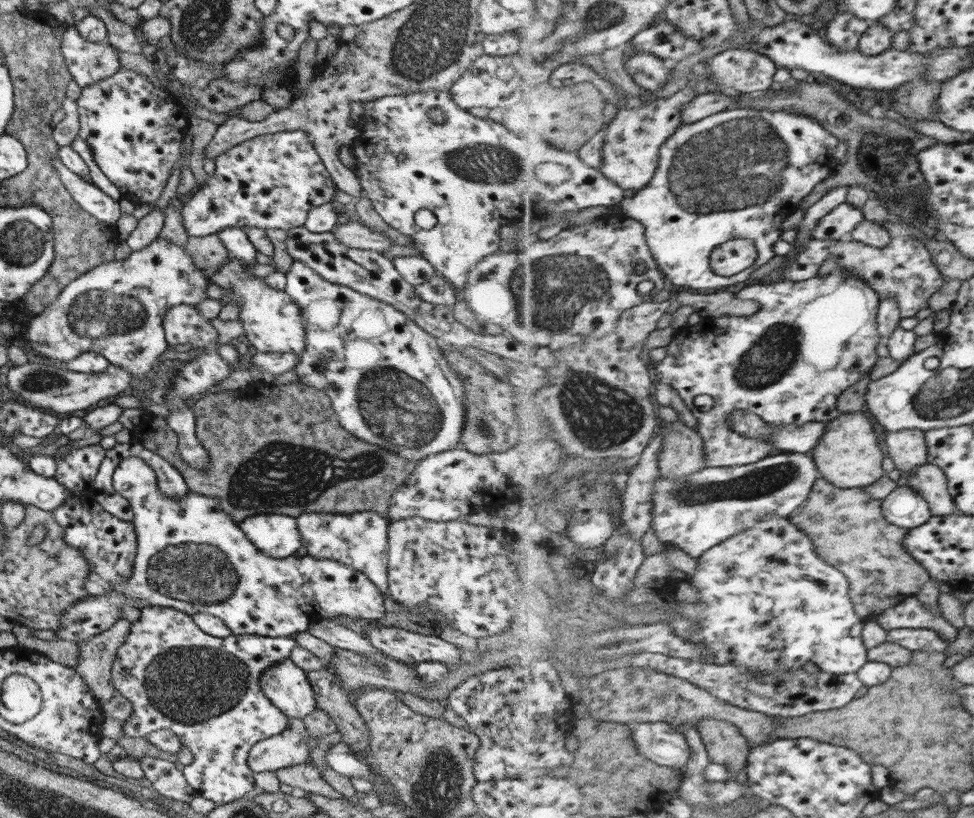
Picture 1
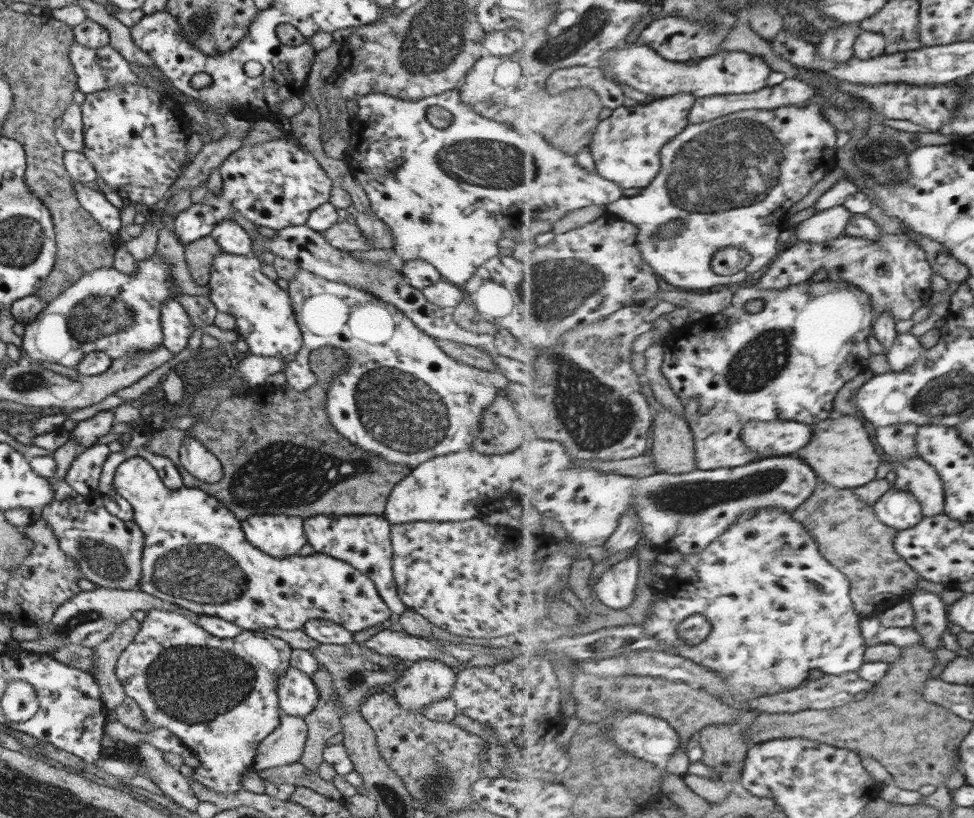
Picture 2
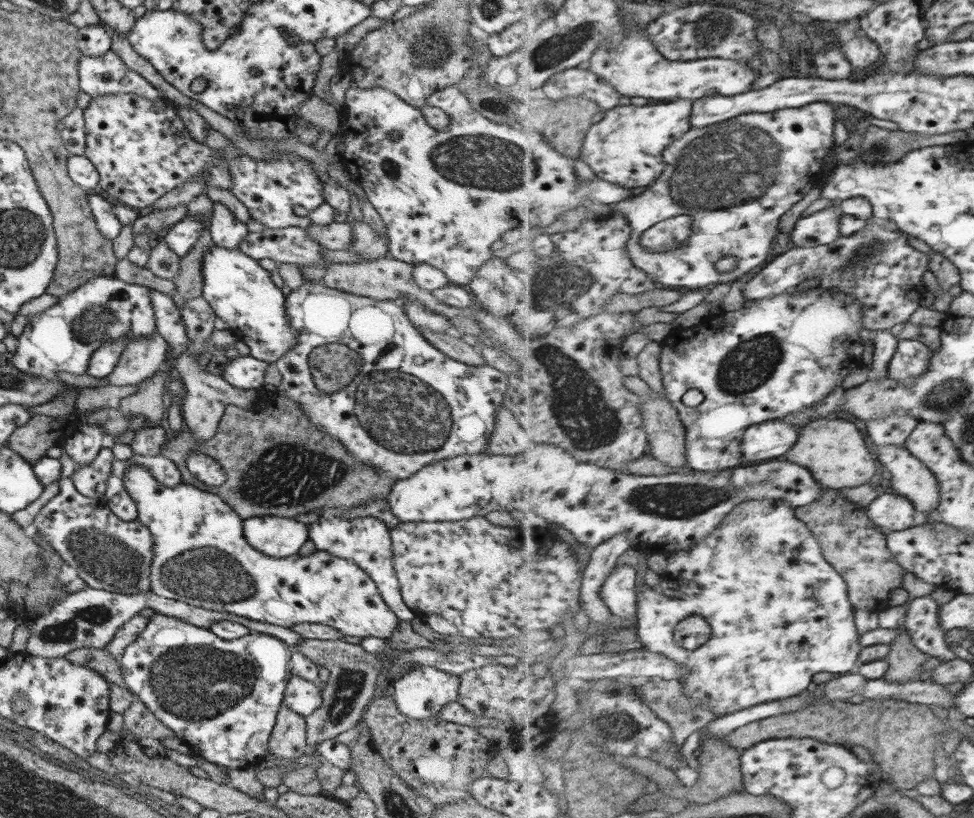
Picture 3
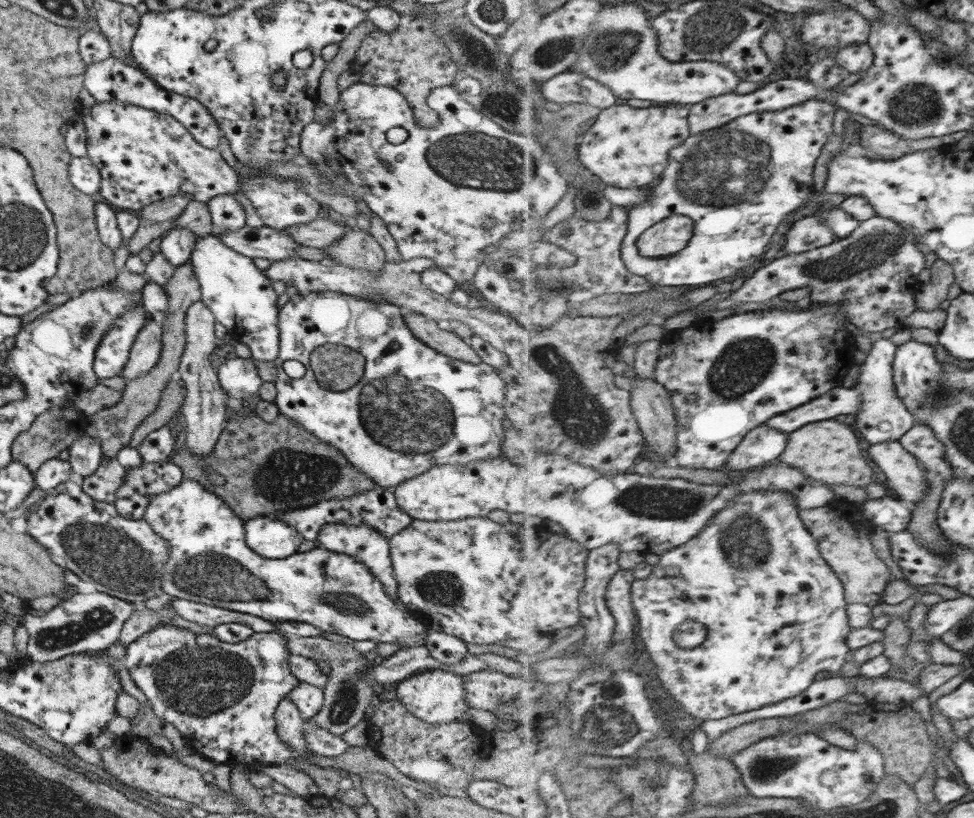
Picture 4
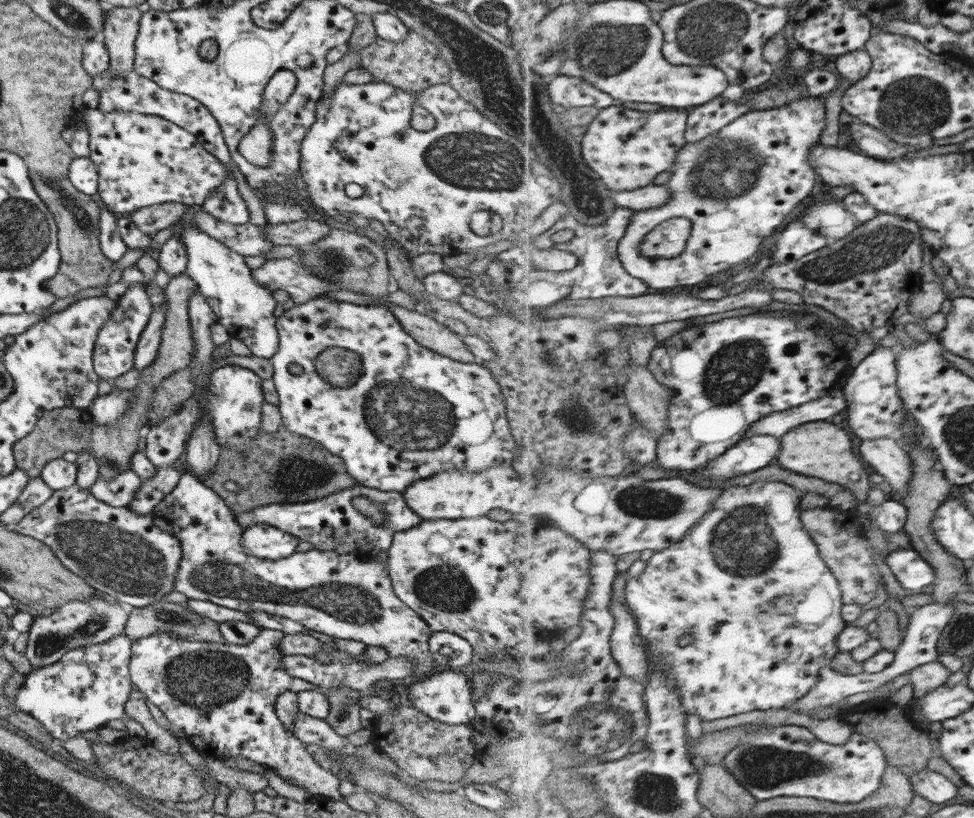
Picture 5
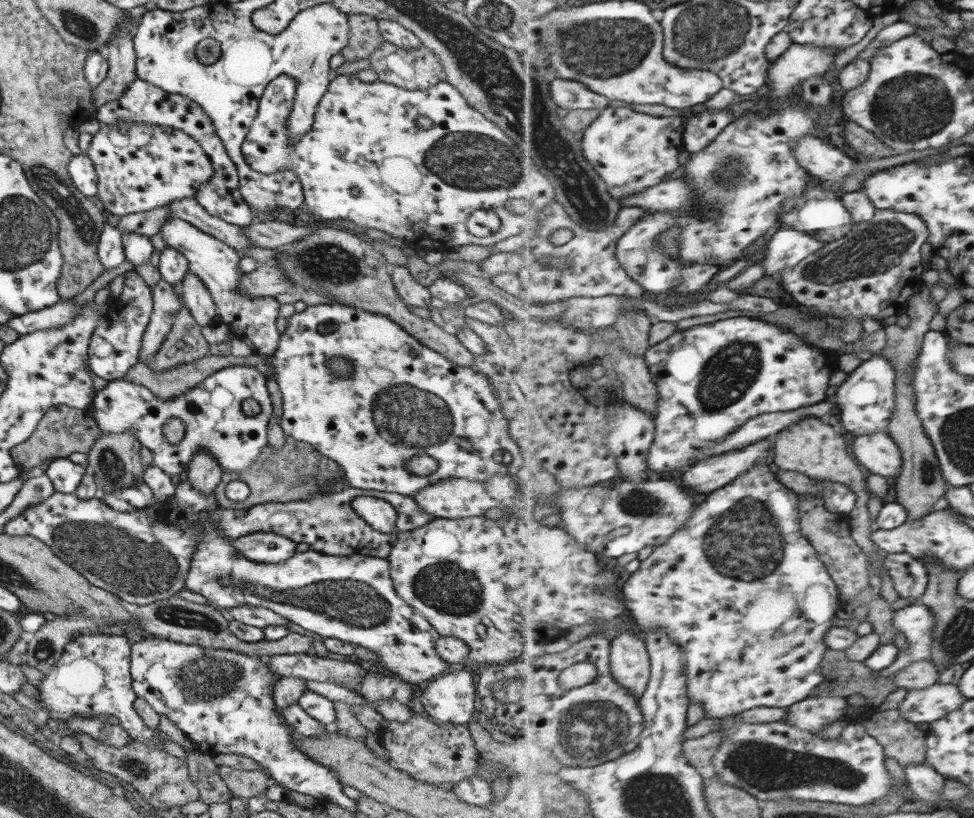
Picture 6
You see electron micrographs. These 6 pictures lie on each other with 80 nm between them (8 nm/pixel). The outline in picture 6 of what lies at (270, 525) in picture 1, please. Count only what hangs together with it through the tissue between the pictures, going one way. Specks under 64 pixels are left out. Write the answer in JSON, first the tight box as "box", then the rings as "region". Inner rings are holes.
{"box":[232,532,296,564],"region":[[[252,532],[232,540],[232,547],[243,558],[259,564],[277,564],[293,556],[296,542],[275,532]]]}

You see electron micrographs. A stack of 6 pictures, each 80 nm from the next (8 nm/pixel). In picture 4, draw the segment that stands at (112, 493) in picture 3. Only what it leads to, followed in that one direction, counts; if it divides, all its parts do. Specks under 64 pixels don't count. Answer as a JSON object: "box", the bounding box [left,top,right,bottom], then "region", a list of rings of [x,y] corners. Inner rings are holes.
{"box":[114,460,182,520],"region":[[[169,460],[148,463],[142,461],[136,468],[124,467],[124,478],[114,492],[115,512],[121,518],[139,520],[143,517],[147,493],[167,492],[182,479],[181,469]]]}

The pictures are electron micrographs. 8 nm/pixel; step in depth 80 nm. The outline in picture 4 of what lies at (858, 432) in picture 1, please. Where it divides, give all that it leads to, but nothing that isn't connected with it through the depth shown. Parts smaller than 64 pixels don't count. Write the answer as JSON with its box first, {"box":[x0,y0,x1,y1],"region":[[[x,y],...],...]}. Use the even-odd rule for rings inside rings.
{"box":[779,420,878,489],"region":[[[837,420],[813,422],[789,434],[787,450],[781,454],[779,461],[795,464],[795,468],[803,468],[807,476],[815,480],[823,480],[823,483],[827,485],[844,484],[865,489],[865,486],[869,486],[874,481],[873,474],[878,473],[878,470],[871,468],[869,460],[865,458],[859,436],[849,426]]]}

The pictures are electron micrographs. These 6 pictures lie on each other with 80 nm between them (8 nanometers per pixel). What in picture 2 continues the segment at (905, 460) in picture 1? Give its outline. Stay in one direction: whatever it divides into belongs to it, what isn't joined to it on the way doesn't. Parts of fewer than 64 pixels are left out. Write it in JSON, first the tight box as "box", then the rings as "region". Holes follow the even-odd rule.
{"box":[875,424,921,458],"region":[[[917,424],[875,426],[875,440],[891,458],[921,458],[917,447],[918,427]]]}

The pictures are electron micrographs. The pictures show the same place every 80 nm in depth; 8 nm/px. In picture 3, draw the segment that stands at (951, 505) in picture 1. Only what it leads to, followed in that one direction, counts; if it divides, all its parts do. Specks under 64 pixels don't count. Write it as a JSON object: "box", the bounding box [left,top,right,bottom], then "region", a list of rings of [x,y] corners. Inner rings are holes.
{"box":[876,446,940,516],"region":[[[883,446],[876,452],[881,467],[893,478],[891,487],[896,494],[911,500],[921,516],[938,513],[940,482],[922,460],[901,446]]]}

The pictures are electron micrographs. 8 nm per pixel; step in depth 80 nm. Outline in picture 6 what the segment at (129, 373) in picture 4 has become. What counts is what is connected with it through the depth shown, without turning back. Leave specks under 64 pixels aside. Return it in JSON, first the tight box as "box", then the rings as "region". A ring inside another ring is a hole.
{"box":[138,279,182,363],"region":[[[159,279],[151,290],[152,313],[142,334],[141,348],[138,352],[139,363],[147,363],[147,360],[144,360],[154,356],[158,351],[171,328],[174,314],[182,307],[182,302],[172,286],[164,280]]]}

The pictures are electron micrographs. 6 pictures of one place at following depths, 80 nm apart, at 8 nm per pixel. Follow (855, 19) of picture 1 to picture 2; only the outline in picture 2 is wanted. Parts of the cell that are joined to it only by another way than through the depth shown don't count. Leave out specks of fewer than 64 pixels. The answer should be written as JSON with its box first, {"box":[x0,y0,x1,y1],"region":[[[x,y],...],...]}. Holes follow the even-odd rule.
{"box":[819,20,864,62],"region":[[[840,20],[823,38],[819,45],[819,53],[823,59],[836,60],[836,62],[847,62],[855,54],[855,42],[858,36],[864,31],[859,22],[857,25],[843,26]]]}

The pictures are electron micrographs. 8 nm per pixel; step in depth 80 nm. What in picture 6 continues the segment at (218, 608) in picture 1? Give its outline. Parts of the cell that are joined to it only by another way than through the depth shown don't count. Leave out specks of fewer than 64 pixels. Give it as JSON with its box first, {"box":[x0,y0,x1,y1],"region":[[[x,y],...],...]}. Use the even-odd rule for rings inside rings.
{"box":[157,476,448,687],"region":[[[185,476],[181,478],[177,485],[174,487],[175,492],[174,496],[170,498],[169,501],[164,502],[161,505],[160,510],[157,512],[157,518],[159,521],[165,525],[181,525],[183,528],[188,527],[191,524],[199,524],[199,516],[203,514],[205,518],[207,518],[208,528],[200,528],[200,532],[198,532],[198,544],[196,544],[196,551],[193,553],[193,556],[190,560],[188,573],[185,575],[184,585],[182,589],[191,590],[193,592],[197,592],[204,596],[207,599],[208,604],[212,604],[212,606],[224,608],[233,608],[236,606],[247,605],[252,607],[263,607],[269,609],[271,612],[278,614],[279,616],[285,618],[289,622],[293,622],[293,624],[297,624],[297,626],[301,626],[301,628],[305,630],[309,630],[309,632],[314,632],[318,634],[322,638],[335,638],[337,640],[343,640],[345,642],[355,644],[356,646],[361,646],[361,648],[366,648],[367,650],[375,653],[377,657],[376,662],[382,667],[384,666],[387,670],[387,673],[393,674],[394,676],[399,677],[402,681],[406,683],[411,683],[412,685],[419,687],[427,683],[428,681],[434,680],[436,677],[439,677],[441,674],[444,674],[445,670],[447,670],[448,664],[439,660],[439,656],[435,654],[435,641],[436,638],[440,637],[438,632],[433,630],[433,627],[421,616],[414,608],[411,608],[404,600],[401,600],[397,593],[394,591],[392,580],[389,576],[388,571],[388,560],[384,558],[377,558],[372,556],[363,556],[362,554],[352,554],[349,556],[333,556],[330,554],[322,553],[321,551],[316,551],[315,549],[309,548],[306,551],[300,553],[294,553],[293,556],[287,557],[285,560],[278,562],[277,564],[259,564],[254,562],[253,560],[247,560],[243,558],[236,550],[232,547],[232,540],[226,538],[226,536],[222,536],[216,528],[210,528],[211,521],[209,518],[213,516],[213,512],[215,510],[219,510],[217,502],[217,498],[212,494],[204,494],[204,492],[200,492],[200,490],[195,490],[188,483],[188,480]]]}

